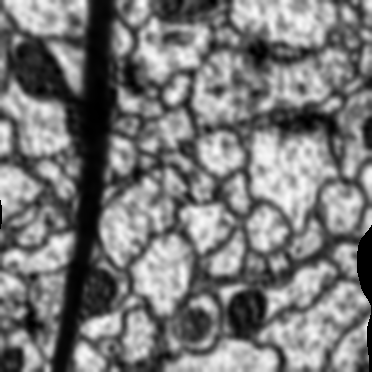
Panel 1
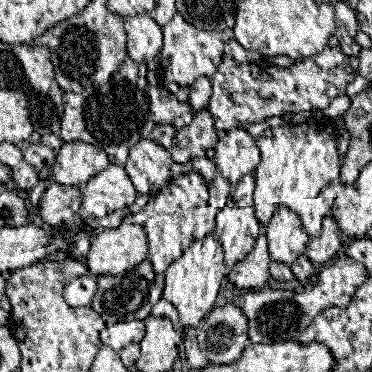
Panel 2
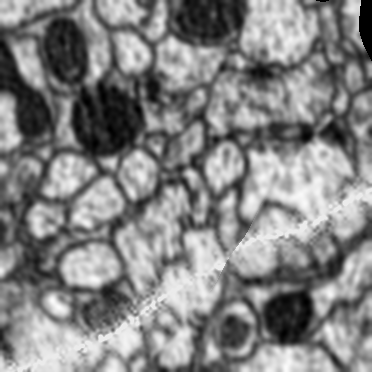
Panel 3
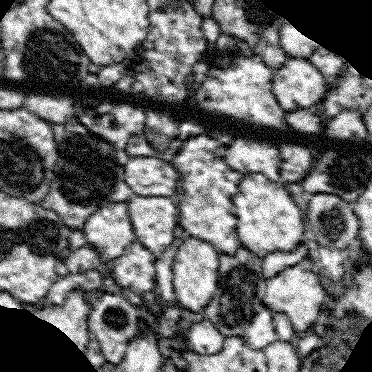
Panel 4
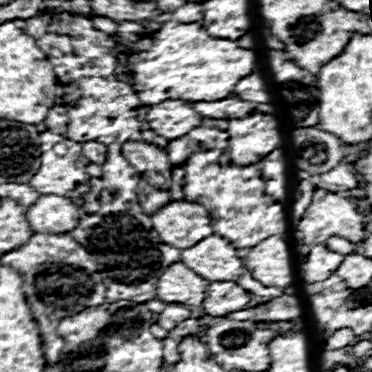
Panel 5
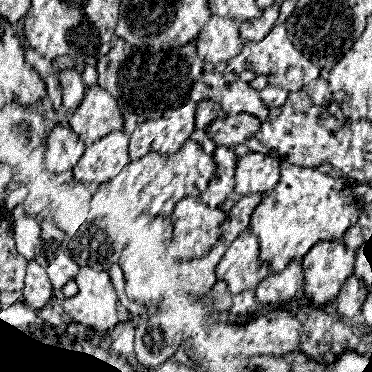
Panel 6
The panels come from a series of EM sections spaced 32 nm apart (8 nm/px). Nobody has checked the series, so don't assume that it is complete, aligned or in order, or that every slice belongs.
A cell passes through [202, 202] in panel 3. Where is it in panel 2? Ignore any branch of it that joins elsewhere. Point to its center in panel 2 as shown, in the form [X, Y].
[220, 191]

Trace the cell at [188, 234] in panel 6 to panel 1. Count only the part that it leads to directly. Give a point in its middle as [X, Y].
[207, 221]

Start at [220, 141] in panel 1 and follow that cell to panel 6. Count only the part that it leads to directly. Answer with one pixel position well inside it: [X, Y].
[258, 173]

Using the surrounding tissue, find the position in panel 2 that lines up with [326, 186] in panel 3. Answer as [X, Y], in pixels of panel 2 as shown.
[308, 192]

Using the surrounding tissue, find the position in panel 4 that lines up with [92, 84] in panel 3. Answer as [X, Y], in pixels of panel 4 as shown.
[55, 159]

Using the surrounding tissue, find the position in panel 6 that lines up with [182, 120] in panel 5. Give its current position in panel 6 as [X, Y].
[248, 177]

